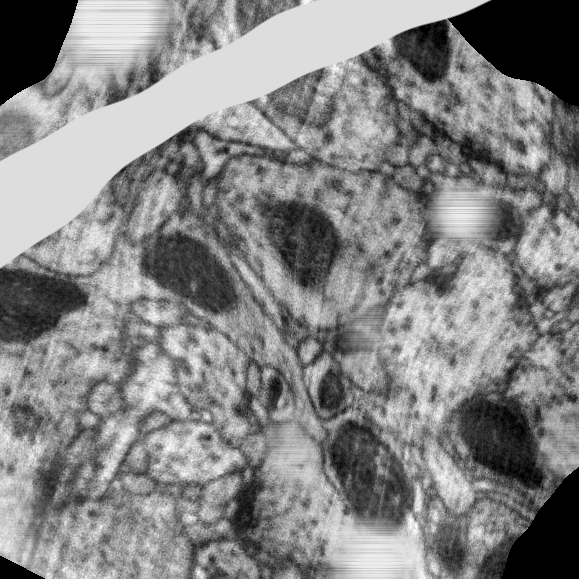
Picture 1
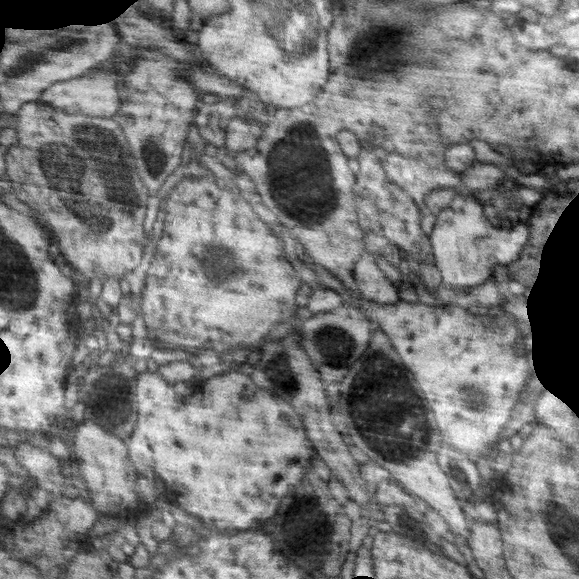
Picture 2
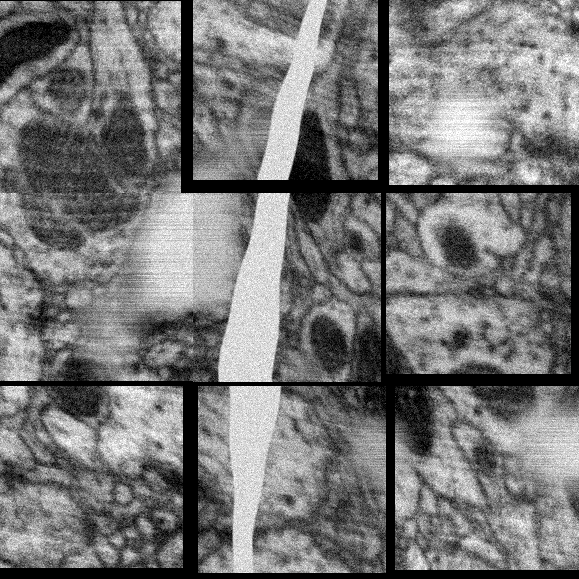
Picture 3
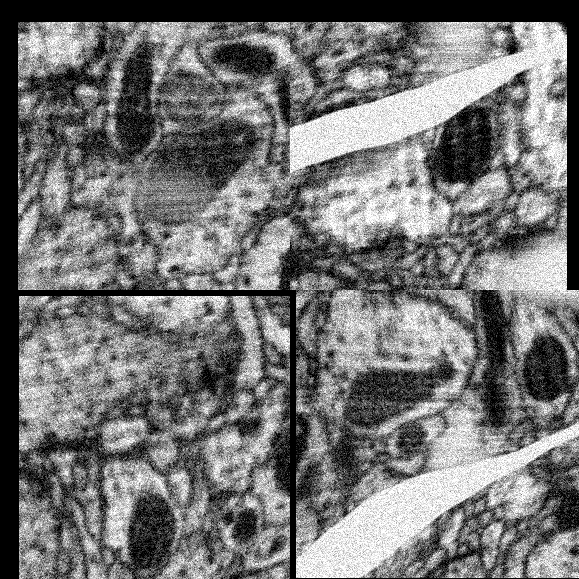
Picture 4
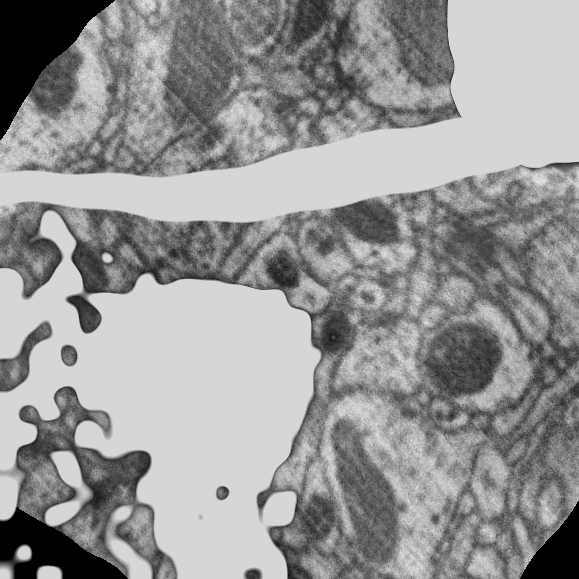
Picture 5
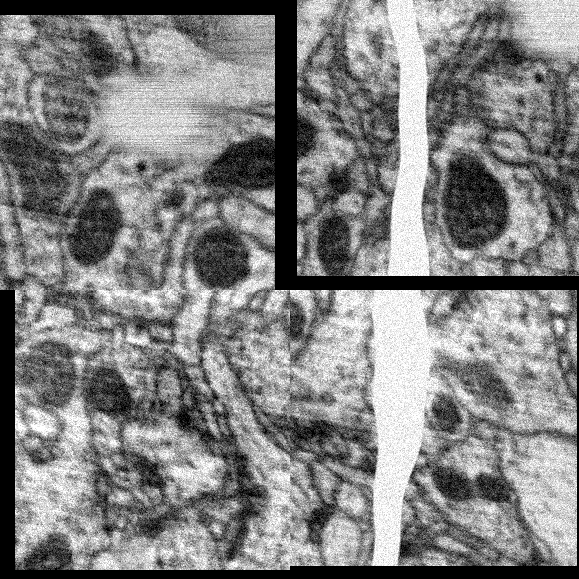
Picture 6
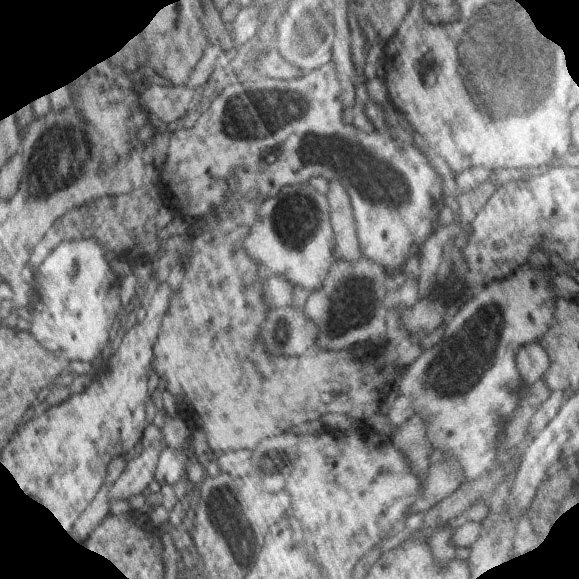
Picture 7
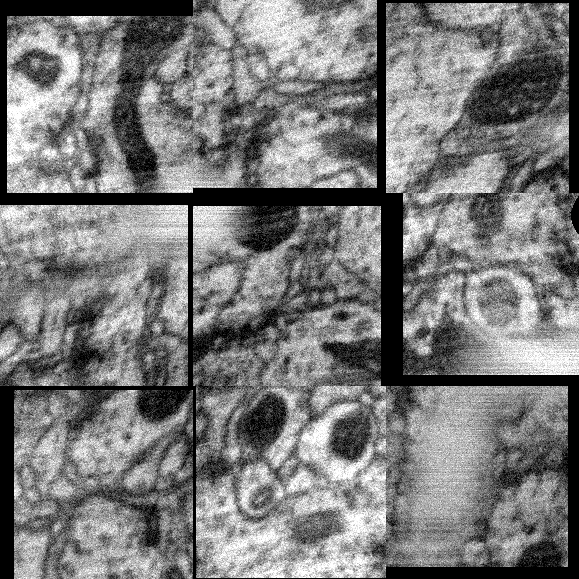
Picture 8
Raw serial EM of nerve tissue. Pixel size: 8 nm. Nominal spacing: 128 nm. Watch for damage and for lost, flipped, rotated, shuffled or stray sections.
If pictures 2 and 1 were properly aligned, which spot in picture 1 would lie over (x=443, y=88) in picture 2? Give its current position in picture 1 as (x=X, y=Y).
(x=41, y=360)

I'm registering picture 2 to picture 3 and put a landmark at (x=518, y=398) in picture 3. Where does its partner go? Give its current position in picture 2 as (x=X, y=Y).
(x=486, y=408)

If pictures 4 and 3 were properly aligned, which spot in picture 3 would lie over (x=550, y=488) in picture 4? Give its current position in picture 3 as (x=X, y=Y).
(x=350, y=498)

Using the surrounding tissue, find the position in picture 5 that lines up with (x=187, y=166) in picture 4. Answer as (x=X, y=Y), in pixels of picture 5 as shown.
(x=210, y=69)

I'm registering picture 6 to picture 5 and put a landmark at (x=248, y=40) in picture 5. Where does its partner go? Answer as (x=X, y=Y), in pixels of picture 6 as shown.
(x=76, y=126)

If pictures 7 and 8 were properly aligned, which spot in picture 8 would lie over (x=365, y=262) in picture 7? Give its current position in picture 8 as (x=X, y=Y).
(x=277, y=397)

